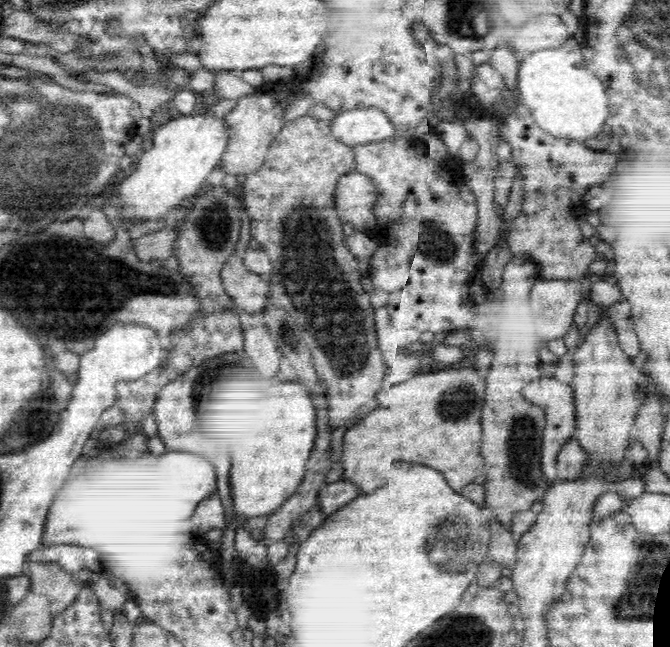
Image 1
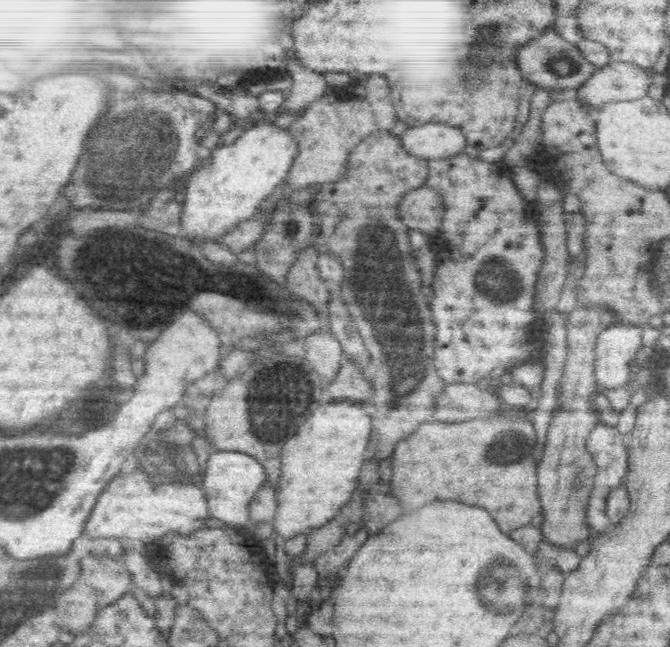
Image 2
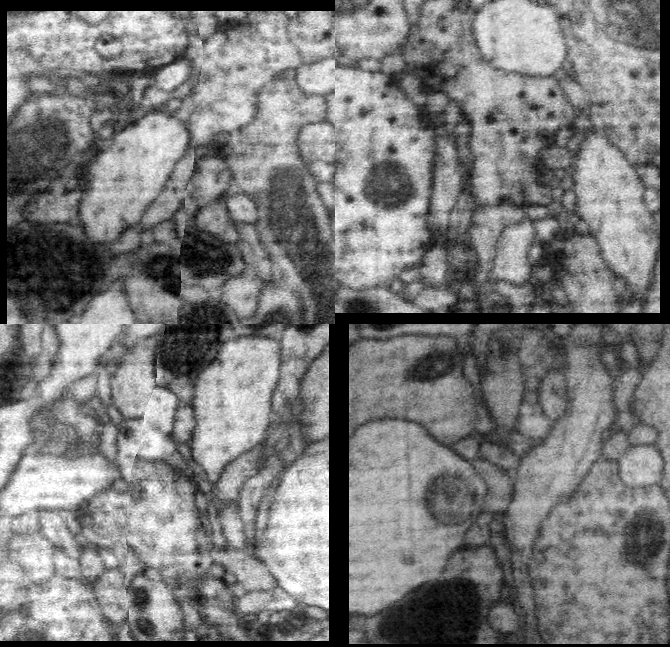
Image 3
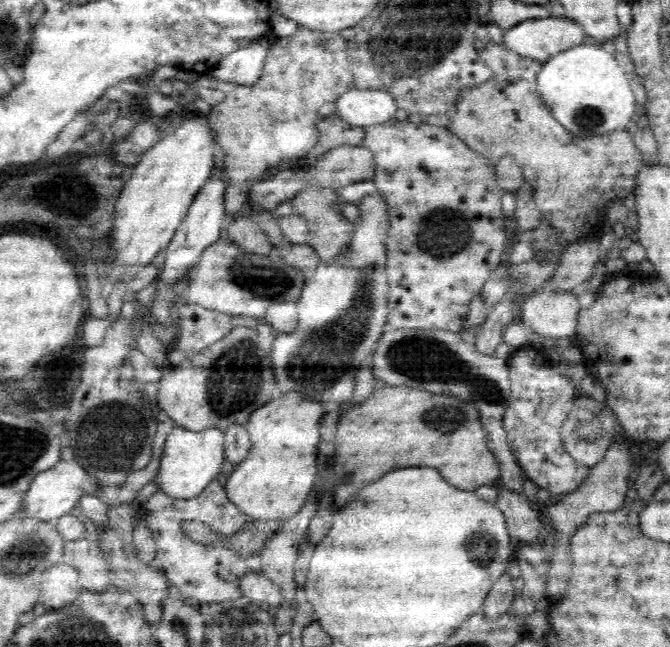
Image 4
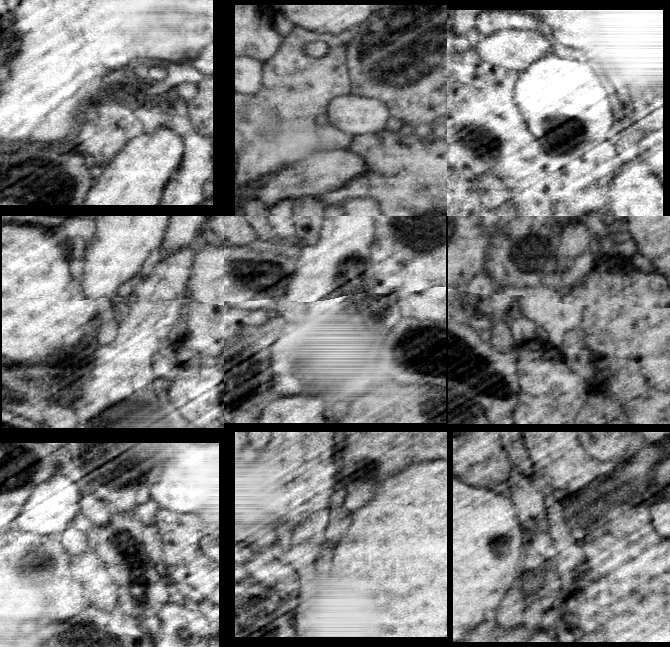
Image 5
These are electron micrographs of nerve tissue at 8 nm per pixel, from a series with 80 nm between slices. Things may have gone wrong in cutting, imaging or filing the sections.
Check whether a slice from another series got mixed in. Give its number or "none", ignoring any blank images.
none

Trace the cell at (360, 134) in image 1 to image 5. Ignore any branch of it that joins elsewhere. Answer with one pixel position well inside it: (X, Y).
(353, 114)

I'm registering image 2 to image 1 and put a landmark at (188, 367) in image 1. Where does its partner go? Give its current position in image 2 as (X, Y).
(252, 366)

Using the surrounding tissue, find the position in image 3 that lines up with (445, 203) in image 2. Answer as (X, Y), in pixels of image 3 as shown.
(335, 111)

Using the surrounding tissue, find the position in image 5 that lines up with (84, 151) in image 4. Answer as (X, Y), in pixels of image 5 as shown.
(61, 139)

